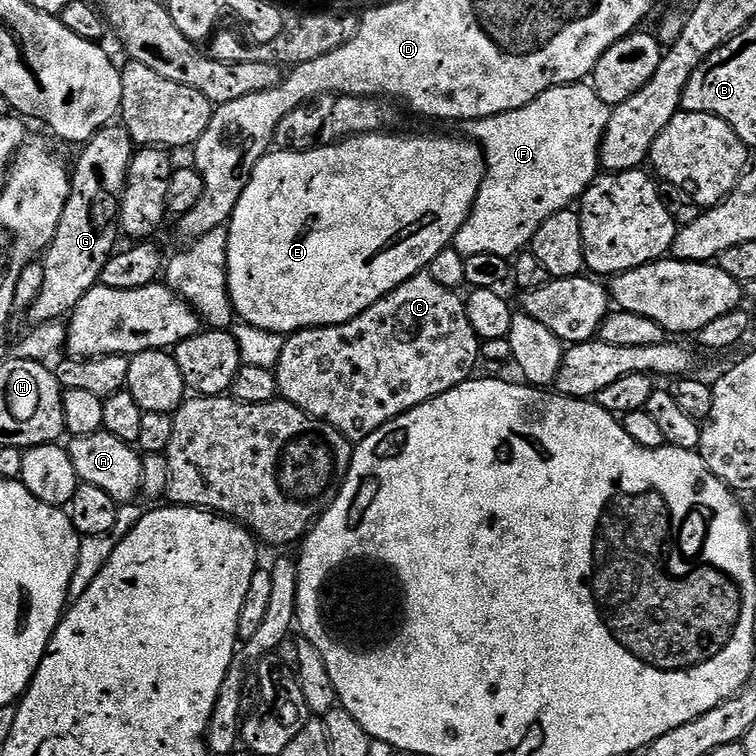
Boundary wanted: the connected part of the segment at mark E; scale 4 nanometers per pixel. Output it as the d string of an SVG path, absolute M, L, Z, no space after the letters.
M387 131L383 132L365 132L363 136L349 136L347 140L339 141L335 144L325 144L323 146L313 146L303 150L294 152L286 152L283 150L269 151L268 155L263 156L261 160L254 166L250 182L246 186L246 190L242 190L242 198L238 198L238 206L234 206L234 214L232 219L226 225L228 233L228 293L232 299L233 313L243 323L261 328L262 330L270 330L271 332L283 332L291 334L300 332L304 328L329 328L335 324L345 324L353 320L358 314L362 314L370 306L374 306L374 302L378 302L383 296L389 296L393 290L402 282L406 282L410 277L417 276L419 272L425 271L429 262L431 262L443 248L449 247L455 241L456 235L460 227L466 222L466 218L470 214L470 210L474 206L474 198L478 198L478 190L482 186L482 178L484 177L484 154L480 151L479 143L468 140L455 140L452 136L388 136Z

